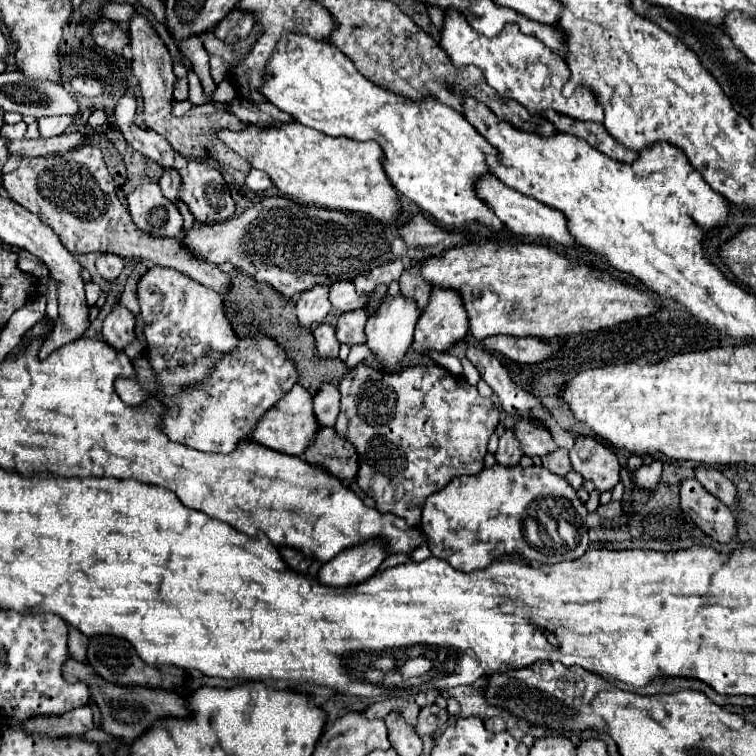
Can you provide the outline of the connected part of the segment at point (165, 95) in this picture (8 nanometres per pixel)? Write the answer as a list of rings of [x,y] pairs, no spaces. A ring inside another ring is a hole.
[[[133,13],[129,19],[129,33],[131,33],[131,69],[135,73],[135,77],[139,79],[141,85],[141,95],[143,95],[143,121],[149,129],[153,129],[155,133],[163,135],[171,147],[181,153],[183,157],[193,157],[193,159],[203,159],[205,161],[213,161],[217,165],[231,165],[243,173],[249,173],[249,163],[245,163],[245,159],[241,159],[237,153],[233,153],[229,147],[225,147],[225,143],[221,143],[215,135],[217,129],[225,127],[225,129],[235,129],[241,131],[245,127],[243,121],[239,121],[235,115],[225,115],[221,113],[221,121],[213,121],[209,119],[209,115],[203,113],[193,113],[193,109],[189,113],[185,113],[183,117],[173,117],[171,115],[171,107],[173,107],[173,87],[175,87],[175,75],[173,75],[173,57],[165,45],[165,41],[157,35],[155,27],[151,25],[151,21],[147,19],[147,15],[143,13]]]

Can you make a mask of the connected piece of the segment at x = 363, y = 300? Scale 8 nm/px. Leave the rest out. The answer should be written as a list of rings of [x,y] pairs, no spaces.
[[[333,283],[329,299],[335,309],[351,311],[351,309],[367,309],[371,295],[359,295],[353,283]]]

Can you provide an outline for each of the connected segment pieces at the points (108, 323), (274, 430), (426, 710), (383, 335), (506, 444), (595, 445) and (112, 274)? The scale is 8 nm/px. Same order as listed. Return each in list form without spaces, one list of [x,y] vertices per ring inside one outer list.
[[[118,302],[105,317],[101,331],[103,331],[103,339],[109,345],[119,345],[123,349],[135,337],[133,329],[135,329],[135,315]]]
[[[299,383],[273,407],[273,411],[267,411],[265,419],[259,421],[257,431],[253,431],[253,439],[261,443],[263,447],[269,447],[279,453],[287,455],[303,455],[305,449],[313,443],[315,433],[319,431],[319,423],[313,413],[313,397],[307,389],[303,389]]]
[[[427,705],[419,713],[419,723],[417,723],[415,731],[421,737],[433,735],[443,727],[445,721],[447,721],[447,711],[445,709],[439,709],[437,705]]]
[[[397,295],[393,299],[383,299],[379,309],[367,317],[367,325],[365,325],[367,347],[381,361],[381,365],[385,369],[397,367],[397,363],[403,359],[405,351],[411,347],[413,331],[415,331],[415,323],[417,323],[419,315],[421,315],[421,309],[417,307],[417,303],[413,299]]]
[[[507,429],[499,439],[499,449],[495,453],[495,459],[501,465],[517,465],[521,457],[523,457],[521,445],[519,445],[513,429]]]
[[[579,435],[569,449],[571,465],[583,479],[595,483],[597,491],[609,491],[619,483],[619,461],[613,449],[595,437]]]
[[[103,253],[103,255],[99,255],[99,257],[97,257],[95,267],[97,267],[97,271],[99,271],[105,279],[113,281],[113,279],[117,279],[117,277],[119,277],[119,273],[123,271],[123,259],[121,259],[119,255]]]

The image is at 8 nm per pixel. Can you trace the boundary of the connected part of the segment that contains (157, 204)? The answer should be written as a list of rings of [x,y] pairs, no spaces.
[[[141,183],[127,195],[133,223],[149,235],[173,237],[183,229],[183,217],[177,207],[161,193],[159,183]]]

